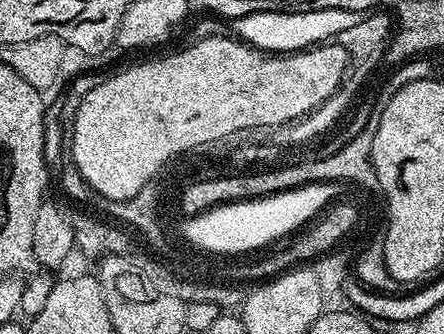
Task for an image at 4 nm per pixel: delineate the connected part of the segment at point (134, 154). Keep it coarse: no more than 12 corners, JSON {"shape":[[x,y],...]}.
{"shape":[[229,35],[84,95],[72,156],[131,196],[201,140],[299,121],[348,72],[335,42]]}

